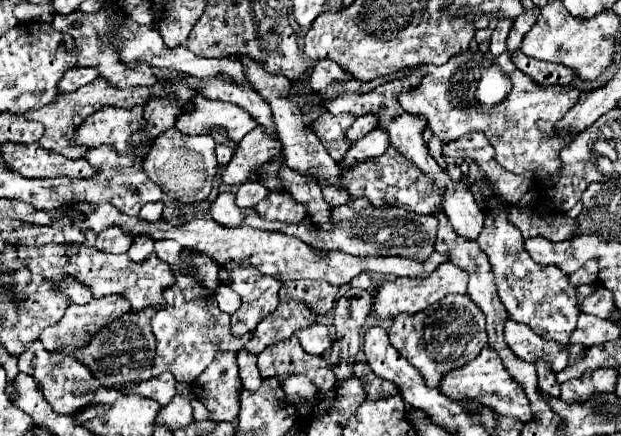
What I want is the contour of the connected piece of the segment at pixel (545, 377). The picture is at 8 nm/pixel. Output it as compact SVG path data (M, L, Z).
M536 362L536 370L538 370L538 390L548 394L548 396L558 398L560 396L560 386L558 386L552 370L548 370L548 366L544 366L544 362Z

